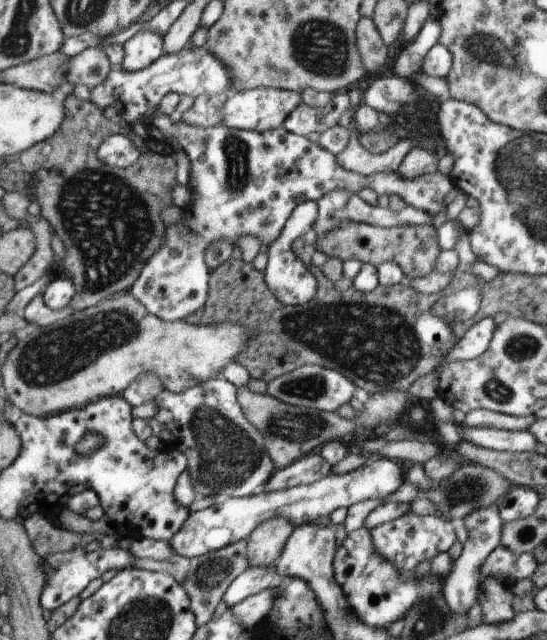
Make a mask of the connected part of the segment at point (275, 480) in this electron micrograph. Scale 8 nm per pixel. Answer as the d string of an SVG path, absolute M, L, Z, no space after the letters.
M318 451L312 452L286 468L277 469L270 480L264 484L262 490L270 494L276 490L314 484L332 474L332 465L326 462Z

